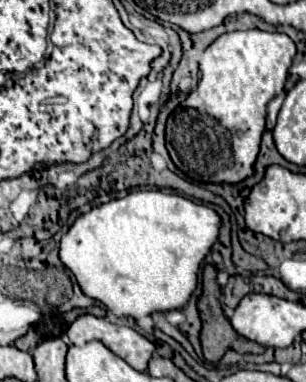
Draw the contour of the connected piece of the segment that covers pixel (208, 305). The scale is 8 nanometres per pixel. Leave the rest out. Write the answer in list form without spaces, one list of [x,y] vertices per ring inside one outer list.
[[[207,264],[203,268],[203,294],[197,302],[203,328],[201,328],[201,346],[203,346],[203,356],[209,362],[219,362],[223,354],[233,348],[237,352],[251,352],[251,354],[263,354],[265,346],[257,342],[249,342],[247,338],[241,338],[231,322],[225,318],[221,302],[221,288],[217,284],[217,270],[215,266]]]

